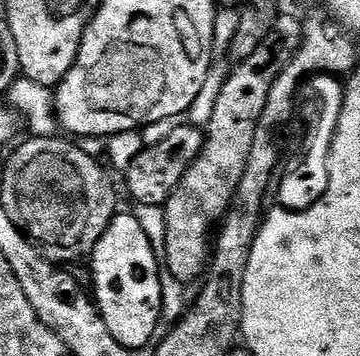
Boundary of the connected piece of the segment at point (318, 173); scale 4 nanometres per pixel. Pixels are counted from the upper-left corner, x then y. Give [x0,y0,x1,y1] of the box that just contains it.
[278,74,344,212]

